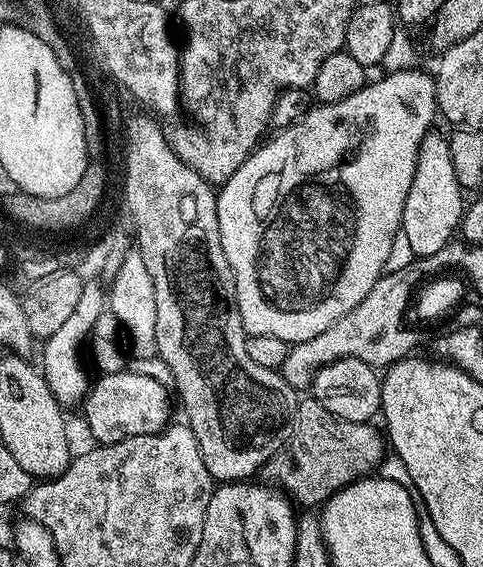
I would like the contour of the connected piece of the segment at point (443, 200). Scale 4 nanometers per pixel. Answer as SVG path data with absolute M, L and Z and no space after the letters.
M431 133L424 137L422 150L416 161L416 173L412 189L408 189L408 201L404 203L402 230L412 245L416 257L440 253L446 243L455 238L462 222L464 192L456 181L456 169L452 169L452 153L449 138Z

